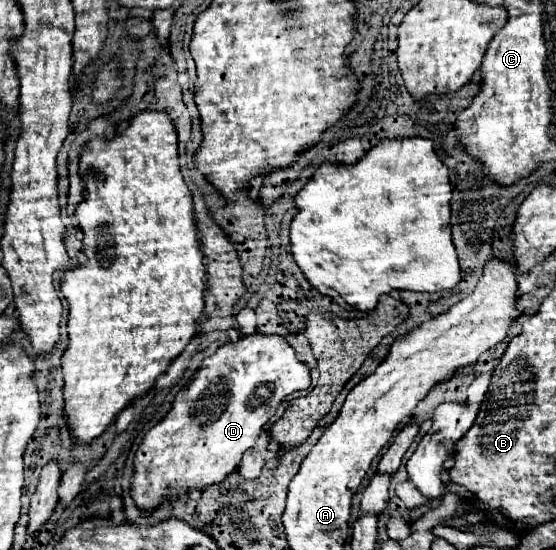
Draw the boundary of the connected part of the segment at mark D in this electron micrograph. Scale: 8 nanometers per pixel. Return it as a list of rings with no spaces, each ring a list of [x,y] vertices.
[[[252,334],[242,336],[234,344],[220,346],[216,354],[202,362],[202,368],[194,374],[188,384],[186,396],[176,396],[172,410],[144,436],[136,458],[130,494],[144,516],[152,514],[162,502],[176,500],[180,494],[190,490],[204,490],[212,484],[220,484],[228,474],[232,474],[246,450],[250,450],[260,436],[264,424],[276,414],[280,402],[298,390],[310,386],[310,370],[298,362],[294,348],[282,336]]]

